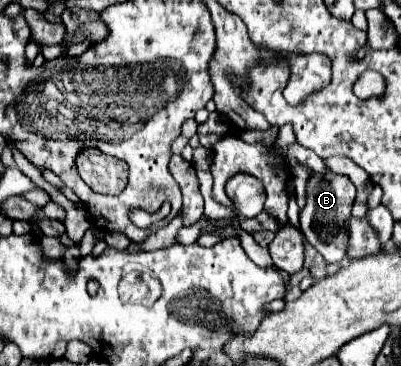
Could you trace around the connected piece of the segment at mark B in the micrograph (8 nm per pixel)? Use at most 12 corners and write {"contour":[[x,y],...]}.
{"contour":[[312,173],[300,229],[328,263],[348,251],[356,189],[346,175]]}

